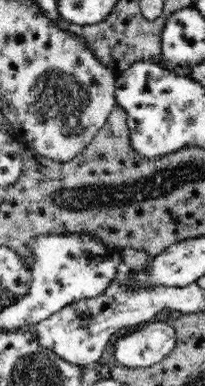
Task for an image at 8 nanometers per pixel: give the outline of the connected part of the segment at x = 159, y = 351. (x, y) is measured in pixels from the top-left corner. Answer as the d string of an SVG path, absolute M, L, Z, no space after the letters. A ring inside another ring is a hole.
M151 320L144 323L140 329L118 338L113 345L115 360L118 366L147 368L161 362L173 350L176 340L176 332L169 322Z

